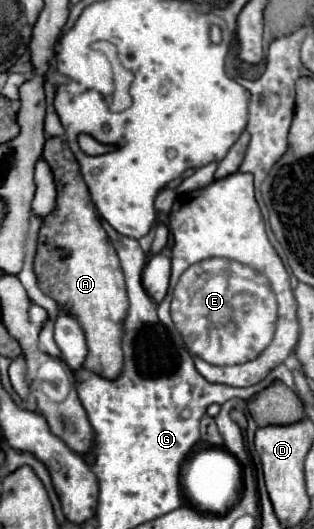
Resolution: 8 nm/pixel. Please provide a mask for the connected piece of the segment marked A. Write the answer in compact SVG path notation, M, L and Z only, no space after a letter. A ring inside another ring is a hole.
M62 138L48 140L48 164L54 174L58 200L54 212L44 216L38 232L38 246L34 256L34 272L40 290L52 296L60 310L78 320L86 334L88 358L84 368L106 378L116 378L122 368L122 320L126 316L128 298L120 262L108 234L100 224L96 206L82 180L80 166Z

